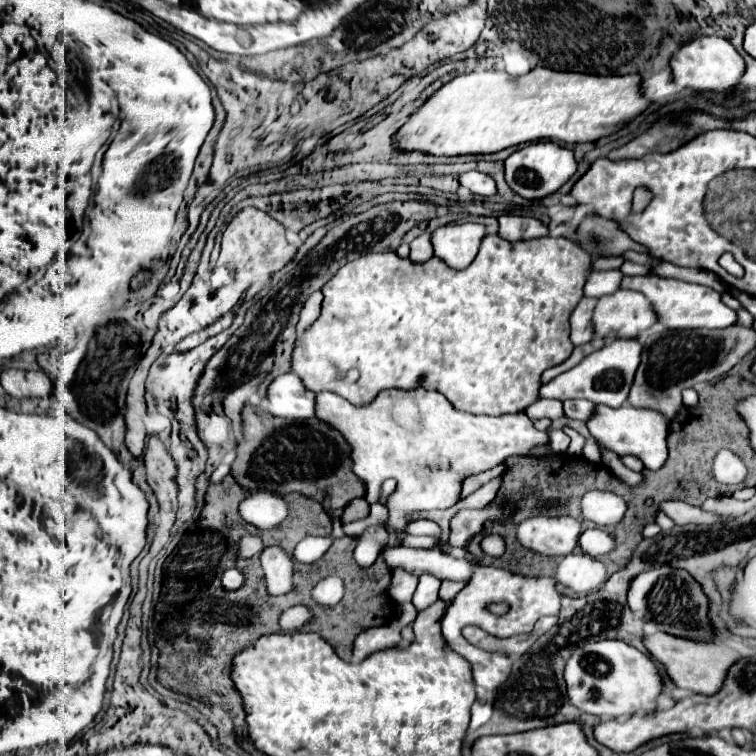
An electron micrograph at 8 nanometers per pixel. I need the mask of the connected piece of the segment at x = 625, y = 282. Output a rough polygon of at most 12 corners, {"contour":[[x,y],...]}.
{"contour":[[622,277],[667,330],[722,329],[736,311],[704,285]]}

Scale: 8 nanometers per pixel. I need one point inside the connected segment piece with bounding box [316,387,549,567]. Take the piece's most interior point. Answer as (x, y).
(417, 437)

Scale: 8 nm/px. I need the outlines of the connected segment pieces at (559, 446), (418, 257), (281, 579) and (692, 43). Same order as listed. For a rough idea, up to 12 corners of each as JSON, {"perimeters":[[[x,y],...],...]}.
{"perimeters":[[[550,429],[550,449],[563,453],[570,438],[562,429]],[[430,233],[410,243],[412,261],[428,261],[434,255]],[[280,547],[260,551],[270,595],[294,589],[294,559]],[[702,35],[670,59],[678,85],[732,91],[742,55]]]}

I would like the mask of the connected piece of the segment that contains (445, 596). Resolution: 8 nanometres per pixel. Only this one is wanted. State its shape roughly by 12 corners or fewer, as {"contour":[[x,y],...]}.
{"contour":[[444,580],[439,598],[450,602],[466,585],[464,582]]}

